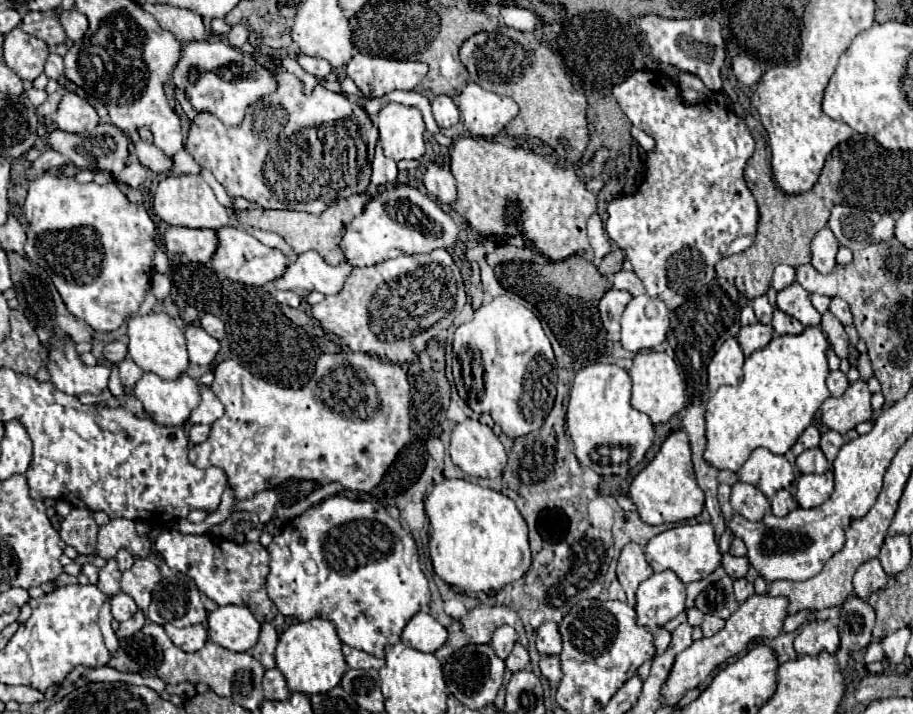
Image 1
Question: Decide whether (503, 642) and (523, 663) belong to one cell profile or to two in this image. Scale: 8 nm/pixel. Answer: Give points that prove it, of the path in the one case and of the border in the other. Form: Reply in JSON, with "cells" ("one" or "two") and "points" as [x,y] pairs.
{"cells":"two","points":[[505,660],[511,654],[511,651],[513,650],[515,643],[518,642]]}

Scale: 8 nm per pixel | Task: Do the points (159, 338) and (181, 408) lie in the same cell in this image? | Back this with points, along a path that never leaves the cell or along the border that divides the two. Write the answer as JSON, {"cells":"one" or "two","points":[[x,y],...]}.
{"cells":"two","points":[[144,372],[155,373],[155,375],[159,375],[161,379],[166,380],[178,379],[183,373],[186,373]]}

